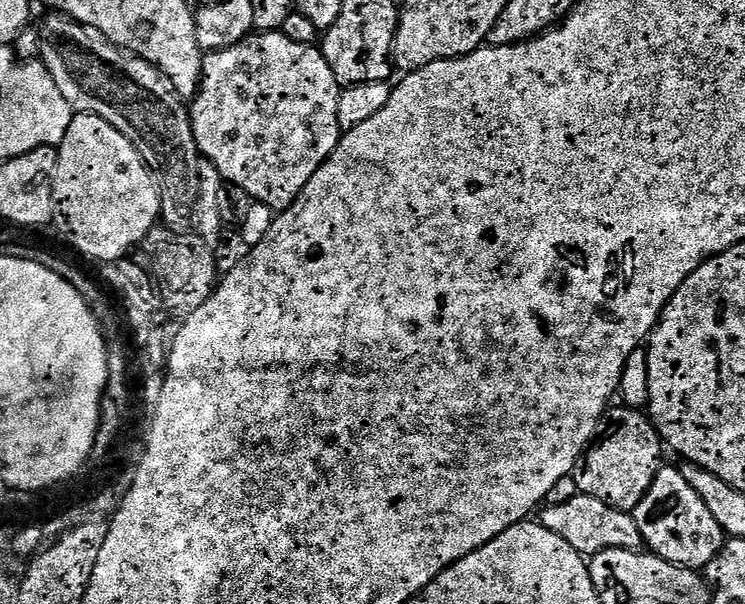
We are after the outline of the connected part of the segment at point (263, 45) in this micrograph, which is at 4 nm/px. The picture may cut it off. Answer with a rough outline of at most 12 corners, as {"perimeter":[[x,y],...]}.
{"perimeter":[[256,32],[205,55],[194,142],[286,209],[338,146],[319,47]]}

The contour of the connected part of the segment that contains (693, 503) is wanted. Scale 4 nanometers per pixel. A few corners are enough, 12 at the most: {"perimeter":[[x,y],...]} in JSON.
{"perimeter":[[679,467],[631,514],[647,551],[707,569],[726,543]]}

